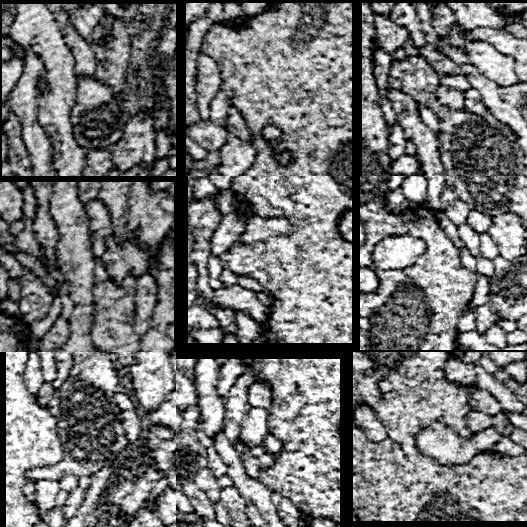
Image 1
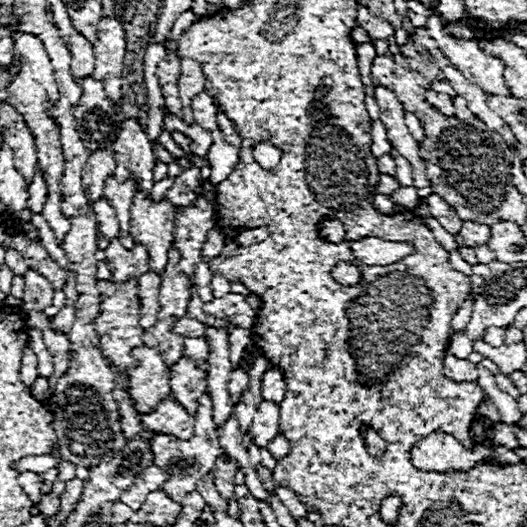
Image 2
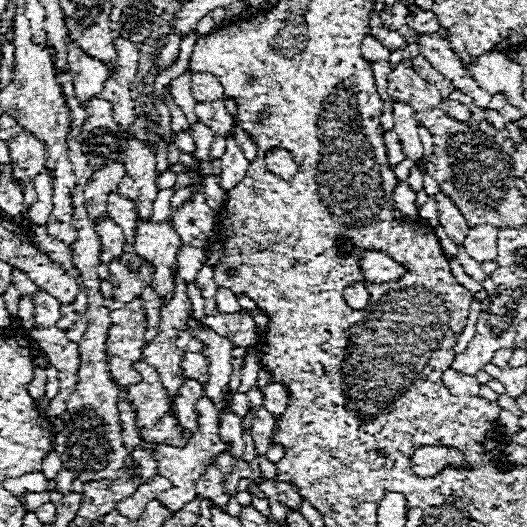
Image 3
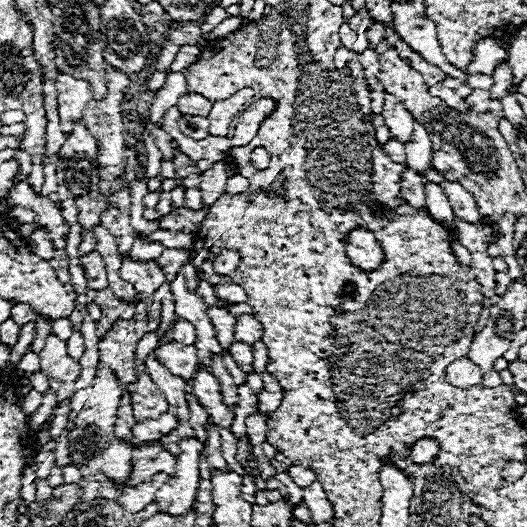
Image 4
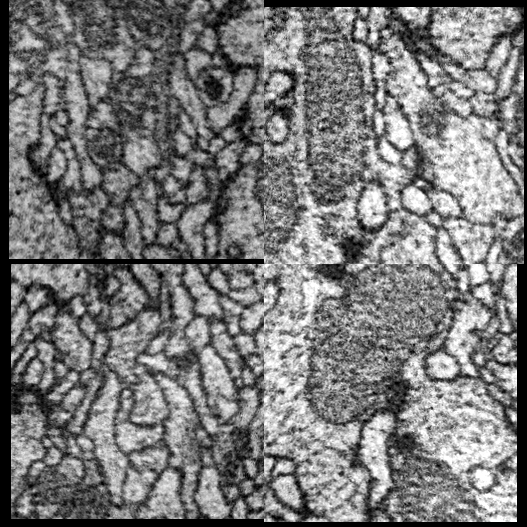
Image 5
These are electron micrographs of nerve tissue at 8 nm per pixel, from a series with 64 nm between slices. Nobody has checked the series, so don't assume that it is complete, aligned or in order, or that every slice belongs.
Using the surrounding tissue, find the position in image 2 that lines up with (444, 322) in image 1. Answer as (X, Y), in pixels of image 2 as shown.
(436, 317)

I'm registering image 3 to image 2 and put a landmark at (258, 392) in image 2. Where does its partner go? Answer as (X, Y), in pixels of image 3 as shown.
(260, 404)

